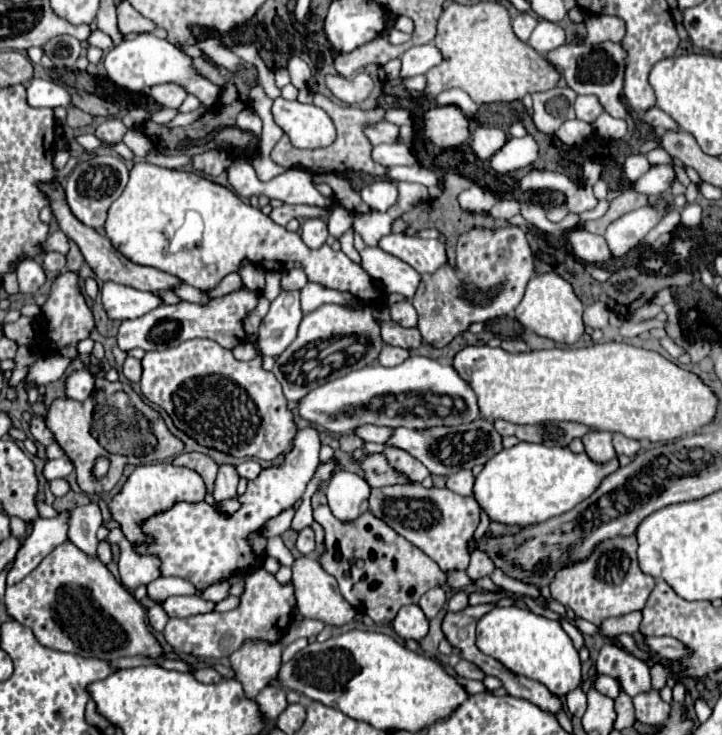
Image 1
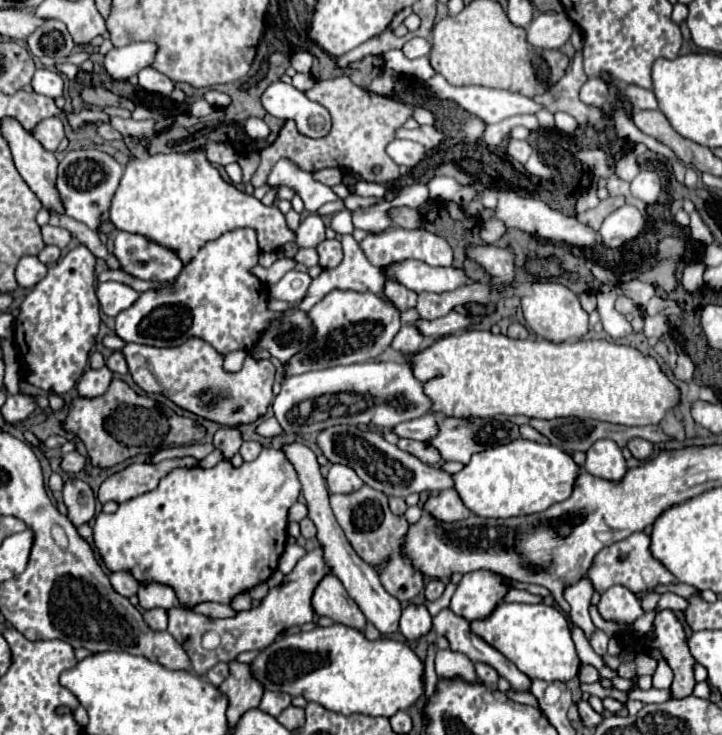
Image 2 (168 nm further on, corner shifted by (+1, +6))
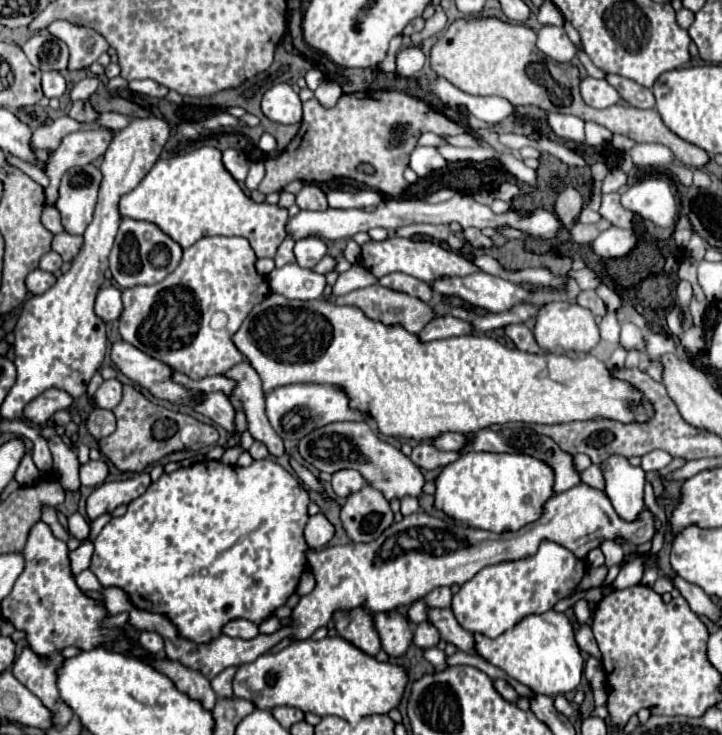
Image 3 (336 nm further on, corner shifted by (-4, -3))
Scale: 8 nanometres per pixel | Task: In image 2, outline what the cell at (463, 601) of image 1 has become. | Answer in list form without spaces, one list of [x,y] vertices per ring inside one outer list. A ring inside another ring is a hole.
[[[472,571],[462,577],[452,595],[450,609],[468,619],[484,619],[500,603],[508,587],[502,585],[502,575],[490,571]]]

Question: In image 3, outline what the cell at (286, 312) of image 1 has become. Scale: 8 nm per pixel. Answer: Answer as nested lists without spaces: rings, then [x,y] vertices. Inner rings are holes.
[[[285,264],[283,268],[275,268],[267,276],[267,282],[271,292],[281,294],[285,298],[297,298],[297,300],[321,298],[323,288],[327,286],[323,274],[301,268],[297,264]]]

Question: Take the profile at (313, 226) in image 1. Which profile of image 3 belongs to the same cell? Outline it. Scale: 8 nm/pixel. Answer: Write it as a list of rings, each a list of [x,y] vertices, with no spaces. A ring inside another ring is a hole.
[[[303,238],[295,242],[295,262],[303,268],[313,268],[327,252],[321,238]]]

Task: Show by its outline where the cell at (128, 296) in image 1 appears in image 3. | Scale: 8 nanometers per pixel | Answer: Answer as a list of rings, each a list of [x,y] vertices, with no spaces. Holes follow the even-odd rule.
[[[109,286],[109,288],[101,288],[95,300],[95,314],[103,320],[103,322],[113,322],[121,316],[123,312],[123,302],[121,302],[121,290]]]

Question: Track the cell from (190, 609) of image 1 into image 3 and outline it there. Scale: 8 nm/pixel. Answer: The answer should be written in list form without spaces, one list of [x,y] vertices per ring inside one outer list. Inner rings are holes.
[[[231,620],[229,624],[225,624],[223,634],[231,636],[231,638],[251,640],[251,638],[255,638],[259,634],[259,628],[253,622],[249,622],[249,620]]]

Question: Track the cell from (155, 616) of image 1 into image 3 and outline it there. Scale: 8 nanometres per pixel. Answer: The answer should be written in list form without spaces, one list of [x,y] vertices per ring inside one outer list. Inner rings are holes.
[[[141,632],[139,644],[141,644],[147,652],[151,652],[151,654],[163,652],[163,638],[161,638],[159,634],[155,634],[155,632]]]

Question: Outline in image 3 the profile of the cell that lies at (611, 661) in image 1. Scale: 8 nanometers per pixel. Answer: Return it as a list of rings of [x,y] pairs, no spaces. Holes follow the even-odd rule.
[[[581,624],[581,626],[577,628],[577,632],[575,632],[575,642],[577,642],[577,646],[579,646],[583,652],[587,652],[587,654],[591,654],[591,656],[595,656],[595,658],[601,656],[589,624]]]

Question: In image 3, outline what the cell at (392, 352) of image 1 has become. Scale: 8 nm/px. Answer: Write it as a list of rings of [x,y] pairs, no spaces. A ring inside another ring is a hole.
[[[451,314],[443,316],[443,318],[435,318],[433,322],[429,322],[421,332],[419,338],[423,342],[431,342],[437,338],[451,338],[451,336],[463,336],[463,334],[471,334],[473,326],[469,320],[461,320],[455,318]]]

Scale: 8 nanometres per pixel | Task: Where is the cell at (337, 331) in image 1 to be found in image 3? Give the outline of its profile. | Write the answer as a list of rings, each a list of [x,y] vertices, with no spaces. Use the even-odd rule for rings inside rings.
[[[379,284],[337,296],[335,302],[339,306],[357,306],[369,318],[383,324],[403,324],[413,334],[423,330],[435,318],[431,304]]]

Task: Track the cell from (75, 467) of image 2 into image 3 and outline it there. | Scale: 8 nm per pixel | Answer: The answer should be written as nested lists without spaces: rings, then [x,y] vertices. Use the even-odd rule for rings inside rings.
[[[89,460],[81,466],[81,484],[83,486],[99,486],[105,482],[109,474],[109,466],[103,460]]]

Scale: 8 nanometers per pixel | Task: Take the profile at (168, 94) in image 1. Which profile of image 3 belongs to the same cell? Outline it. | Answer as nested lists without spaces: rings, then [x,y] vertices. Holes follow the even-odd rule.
[[[131,80],[127,88],[129,88],[131,92],[145,94],[145,96],[153,96],[153,98],[165,98],[165,94],[169,92],[165,86],[153,82],[153,80]]]

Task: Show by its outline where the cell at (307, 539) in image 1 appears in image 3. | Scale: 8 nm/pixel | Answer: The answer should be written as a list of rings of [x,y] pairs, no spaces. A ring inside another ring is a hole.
[[[315,514],[309,518],[307,526],[305,526],[305,540],[311,548],[319,550],[323,546],[327,546],[327,542],[335,536],[335,526],[325,518],[325,514]]]

